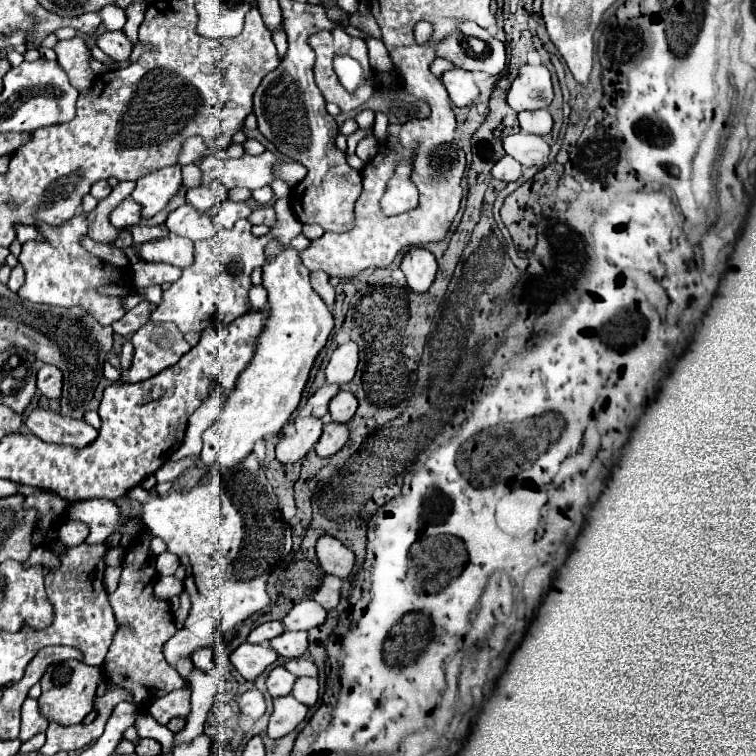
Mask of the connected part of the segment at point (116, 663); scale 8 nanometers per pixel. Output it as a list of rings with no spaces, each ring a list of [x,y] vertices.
[[[149,531],[143,535],[137,535],[131,541],[131,545],[125,549],[125,557],[121,563],[123,573],[119,579],[119,587],[115,593],[109,595],[113,613],[117,615],[117,619],[121,619],[121,623],[125,623],[125,627],[121,627],[121,631],[117,631],[113,645],[109,647],[109,653],[103,661],[103,679],[111,685],[111,689],[105,695],[97,697],[95,721],[89,725],[79,723],[79,725],[69,725],[69,727],[59,725],[59,723],[49,723],[49,727],[45,731],[47,741],[39,749],[41,755],[53,755],[57,751],[79,751],[79,749],[85,749],[87,745],[91,745],[97,737],[101,737],[107,719],[111,717],[115,705],[121,701],[135,703],[139,713],[147,713],[149,707],[159,697],[167,695],[175,689],[187,687],[187,681],[165,661],[165,655],[163,655],[163,645],[167,643],[167,639],[171,639],[175,635],[177,629],[175,629],[169,601],[159,599],[153,593],[155,583],[151,579],[157,579],[155,555],[153,555],[153,551],[143,551],[149,545],[151,537],[153,535]]]

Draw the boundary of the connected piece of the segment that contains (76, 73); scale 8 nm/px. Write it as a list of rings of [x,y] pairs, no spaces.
[[[73,37],[69,41],[57,41],[53,47],[57,53],[57,63],[67,73],[71,85],[75,89],[89,89],[93,83],[93,71],[89,67],[91,51],[87,49],[87,43],[81,37]]]

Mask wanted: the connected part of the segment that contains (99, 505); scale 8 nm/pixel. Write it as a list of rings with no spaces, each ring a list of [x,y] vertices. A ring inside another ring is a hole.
[[[89,499],[69,507],[69,519],[83,521],[91,527],[87,543],[105,543],[105,539],[119,529],[121,511],[113,501]]]

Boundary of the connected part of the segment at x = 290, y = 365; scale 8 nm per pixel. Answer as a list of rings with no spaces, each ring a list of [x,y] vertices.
[[[269,243],[269,253],[273,255],[273,259],[269,265],[263,267],[263,283],[261,283],[267,289],[267,319],[257,339],[253,359],[249,361],[245,371],[241,371],[241,375],[237,377],[237,383],[223,405],[221,417],[202,436],[203,447],[199,455],[200,459],[206,465],[219,463],[221,467],[227,467],[222,468],[225,470],[231,465],[237,465],[241,459],[245,459],[245,455],[253,451],[253,445],[257,439],[279,433],[281,427],[289,421],[291,413],[297,409],[301,401],[301,393],[307,385],[315,357],[325,347],[327,337],[333,331],[333,315],[323,303],[323,299],[313,291],[309,283],[309,269],[301,265],[299,251],[289,245],[281,249],[277,243]]]

